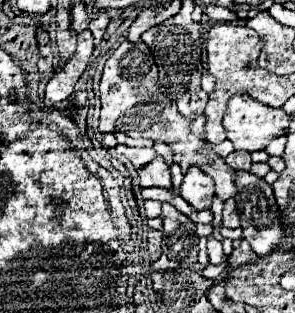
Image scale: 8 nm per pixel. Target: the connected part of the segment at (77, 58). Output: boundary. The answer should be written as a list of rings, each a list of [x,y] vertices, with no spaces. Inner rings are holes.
[[[84,30],[82,34],[78,34],[78,50],[72,56],[72,60],[68,60],[62,70],[54,72],[52,80],[48,82],[44,106],[50,108],[56,102],[66,100],[74,92],[74,84],[78,82],[82,72],[88,68],[88,60],[92,56],[92,50],[94,50],[94,38],[92,38],[90,30]]]

